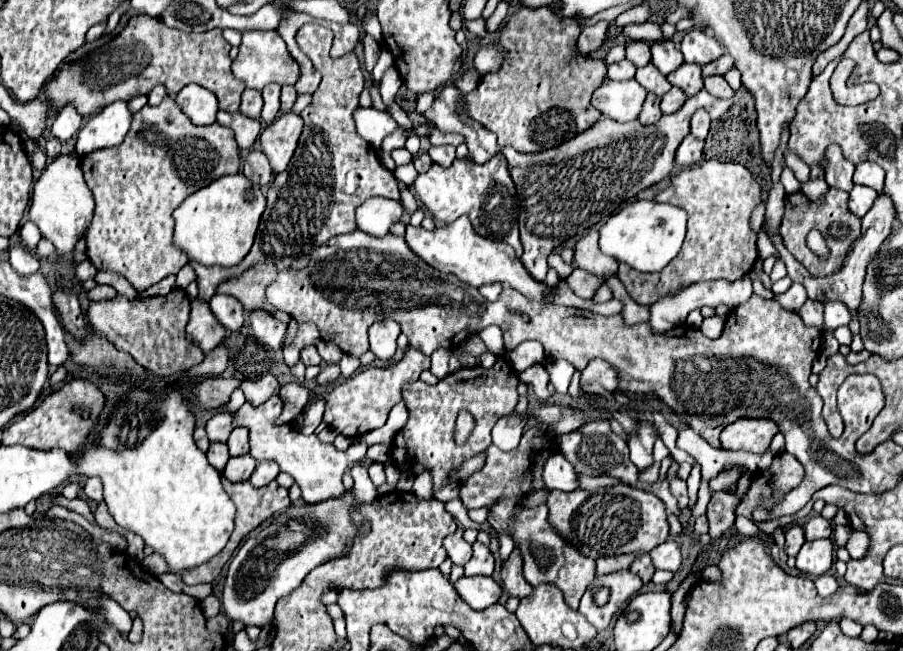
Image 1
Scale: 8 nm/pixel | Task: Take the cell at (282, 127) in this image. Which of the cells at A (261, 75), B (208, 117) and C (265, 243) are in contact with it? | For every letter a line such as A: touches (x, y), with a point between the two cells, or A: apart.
A: apart
B: apart
C: touches (297, 144)

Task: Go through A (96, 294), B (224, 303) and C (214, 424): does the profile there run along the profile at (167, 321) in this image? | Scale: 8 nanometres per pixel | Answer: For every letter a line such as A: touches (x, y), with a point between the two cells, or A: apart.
A: touches (104, 300)
B: apart
C: apart

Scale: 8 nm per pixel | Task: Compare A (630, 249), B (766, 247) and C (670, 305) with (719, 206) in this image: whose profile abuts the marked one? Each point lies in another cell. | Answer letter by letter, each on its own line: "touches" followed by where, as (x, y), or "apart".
A: touches (680, 247)
B: touches (756, 246)
C: touches (698, 281)

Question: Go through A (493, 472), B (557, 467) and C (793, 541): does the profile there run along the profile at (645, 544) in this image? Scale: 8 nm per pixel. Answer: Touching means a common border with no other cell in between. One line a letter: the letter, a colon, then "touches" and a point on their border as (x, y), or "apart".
A: touches (564, 536)
B: touches (564, 491)
C: apart

